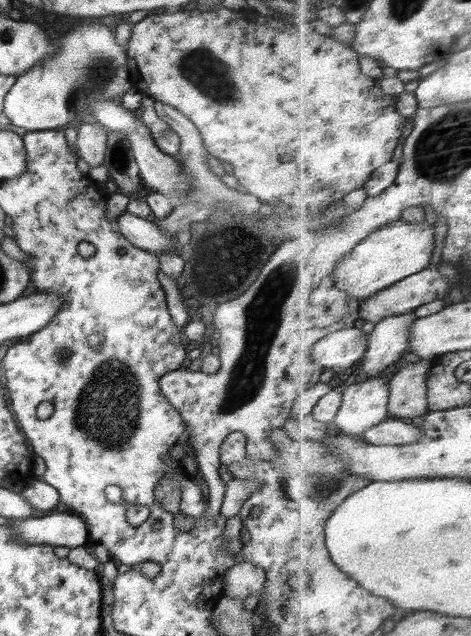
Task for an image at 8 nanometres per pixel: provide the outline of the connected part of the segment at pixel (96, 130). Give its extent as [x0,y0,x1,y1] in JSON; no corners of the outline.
[75,123,107,166]

